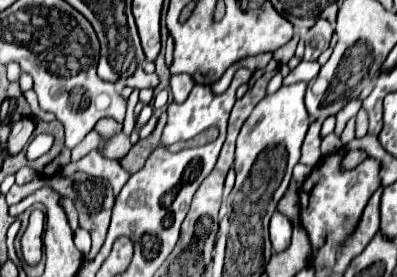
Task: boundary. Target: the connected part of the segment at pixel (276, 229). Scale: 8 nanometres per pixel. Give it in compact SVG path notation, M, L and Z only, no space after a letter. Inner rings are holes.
M276 212L272 216L272 220L270 220L270 242L272 242L274 252L278 252L280 248L288 246L290 244L290 238L292 238L292 226L290 226L288 218L286 216L280 216Z

